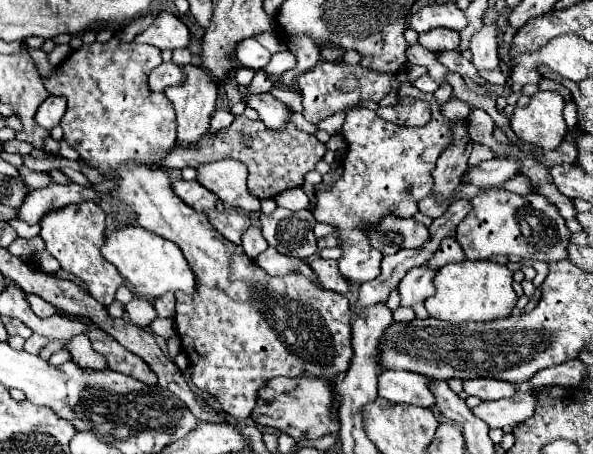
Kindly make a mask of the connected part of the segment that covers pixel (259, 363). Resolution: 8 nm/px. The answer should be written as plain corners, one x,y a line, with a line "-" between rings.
113,37
107,43
83,45
73,51
45,79
45,87
51,95
67,99
67,113
61,119
65,133
63,139
91,167
95,165
97,169
103,169
107,179
119,177
119,189
113,191
113,195
137,213
137,223
141,227
179,245
187,263
195,271
199,283
197,295
189,297
179,293
175,313
175,329
179,331
177,335
183,351
189,357
191,381
197,389
213,395
225,413
243,419
251,415
259,387
273,377
299,377
307,369
307,373
315,373
317,377
335,379
339,373
347,371
353,355
349,327
351,309
343,295
321,289
309,277
303,277
303,273
287,273
283,277
267,275
243,253
241,245
231,245
231,241
223,239
207,221
205,213
193,211
173,193
165,171
149,165
151,161
161,159
163,153
175,145
173,105
163,93
151,93
147,87
147,77
157,65
161,65
161,51
157,47
135,41
121,43

